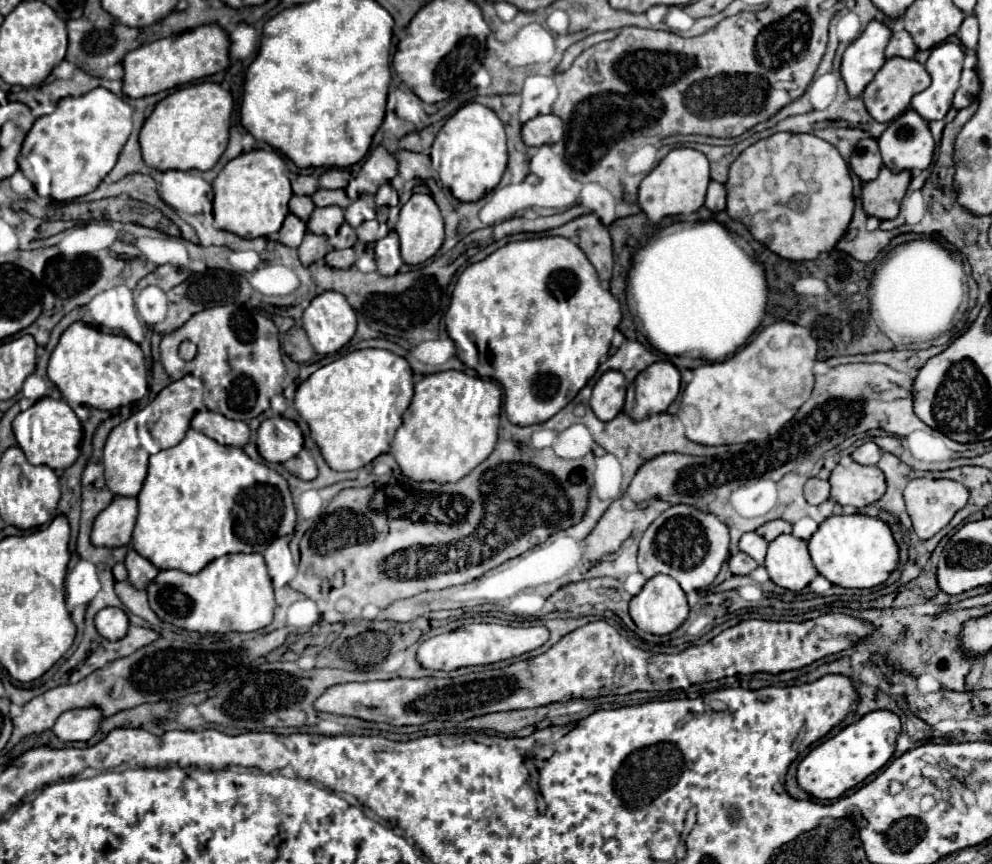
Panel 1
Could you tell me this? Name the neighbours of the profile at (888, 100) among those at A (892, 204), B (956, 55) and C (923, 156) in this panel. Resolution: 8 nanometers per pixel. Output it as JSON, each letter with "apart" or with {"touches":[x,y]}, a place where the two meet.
{"A":"apart","B":{"touches":[924,88]},"C":{"touches":[899,115]}}

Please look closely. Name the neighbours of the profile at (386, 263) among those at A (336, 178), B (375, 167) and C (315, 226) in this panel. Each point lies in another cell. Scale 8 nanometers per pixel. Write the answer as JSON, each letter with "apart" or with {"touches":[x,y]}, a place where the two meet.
{"A":"apart","B":"apart","C":"apart"}

